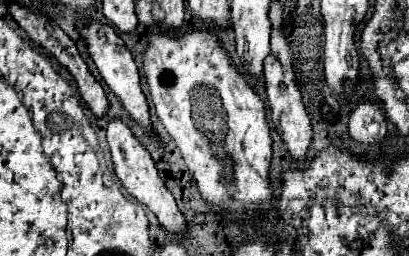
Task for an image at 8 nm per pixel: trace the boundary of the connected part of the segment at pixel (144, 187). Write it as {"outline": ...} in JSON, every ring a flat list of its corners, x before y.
{"outline":[[119,118,109,120,107,124,107,144,111,150,111,158,113,158,113,168,115,174,119,178,119,182,123,184,123,188,137,198,141,204,149,206,151,212,157,216,157,220,161,222,161,226,171,232,171,234,183,234,187,230,187,222,183,218,183,214,179,212,173,194,165,188,165,182,161,180,157,166,151,158,151,154,147,152,147,148,135,138,135,134,131,132,131,128,127,124,123,124]]}

